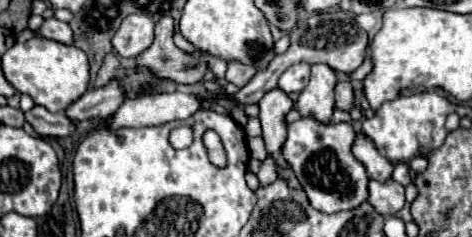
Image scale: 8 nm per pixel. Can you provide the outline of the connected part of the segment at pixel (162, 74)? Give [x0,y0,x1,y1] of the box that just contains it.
[135,17,211,85]

